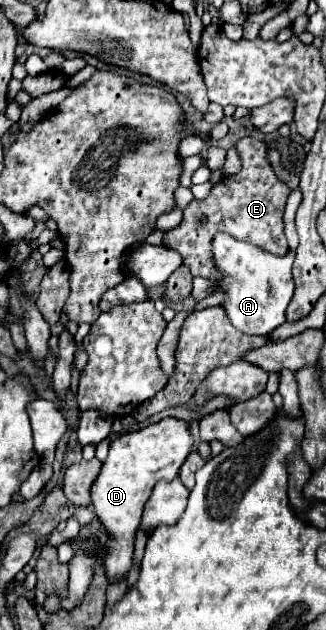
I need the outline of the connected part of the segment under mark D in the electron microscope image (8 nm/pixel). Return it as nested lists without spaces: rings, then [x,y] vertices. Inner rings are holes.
[[[162,419],[160,423],[148,425],[140,431],[122,433],[118,435],[108,451],[106,461],[102,463],[102,469],[92,485],[92,509],[96,513],[96,519],[100,521],[102,529],[110,537],[110,553],[106,557],[106,573],[108,579],[120,579],[126,575],[132,567],[132,555],[134,555],[134,537],[140,527],[142,509],[148,501],[154,485],[164,479],[172,481],[172,477],[178,475],[184,459],[188,457],[192,449],[192,433],[188,423],[180,419]]]

